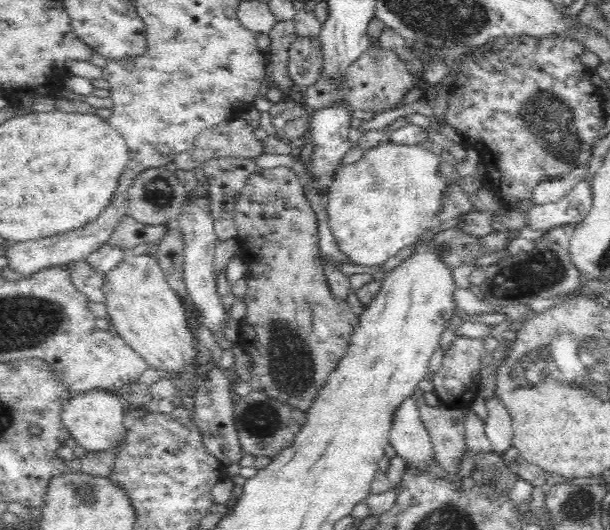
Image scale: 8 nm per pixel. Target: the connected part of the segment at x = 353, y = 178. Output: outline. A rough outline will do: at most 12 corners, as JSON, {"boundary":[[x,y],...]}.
{"boundary":[[388,141],[341,166],[328,225],[352,264],[416,243],[446,194],[441,159]]}

